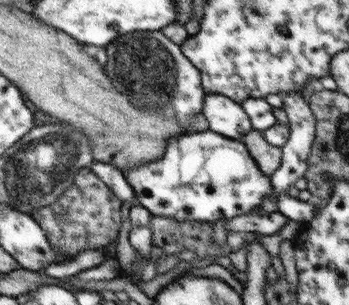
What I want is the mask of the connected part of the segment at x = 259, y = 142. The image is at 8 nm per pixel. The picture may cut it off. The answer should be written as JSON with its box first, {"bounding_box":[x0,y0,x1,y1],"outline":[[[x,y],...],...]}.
{"bounding_box":[242,129,282,177],"outline":[[[252,129],[242,138],[242,142],[246,144],[250,155],[263,175],[270,177],[276,172],[276,169],[280,168],[282,149],[266,142],[263,132]]]}

